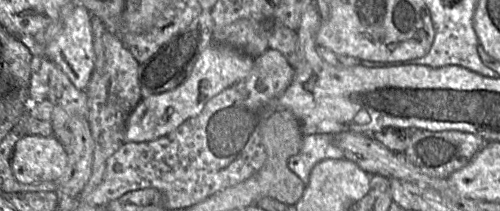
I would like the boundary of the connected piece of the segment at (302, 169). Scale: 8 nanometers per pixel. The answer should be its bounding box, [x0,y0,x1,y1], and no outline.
[288,134,344,185]

